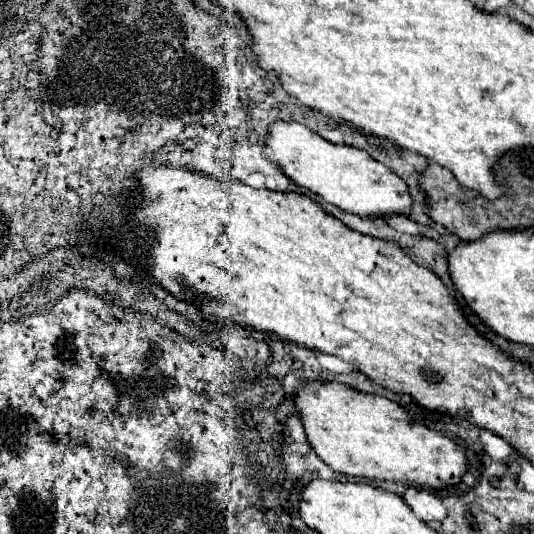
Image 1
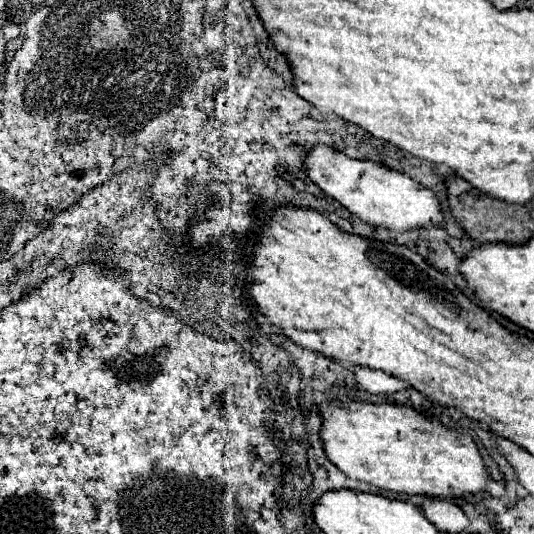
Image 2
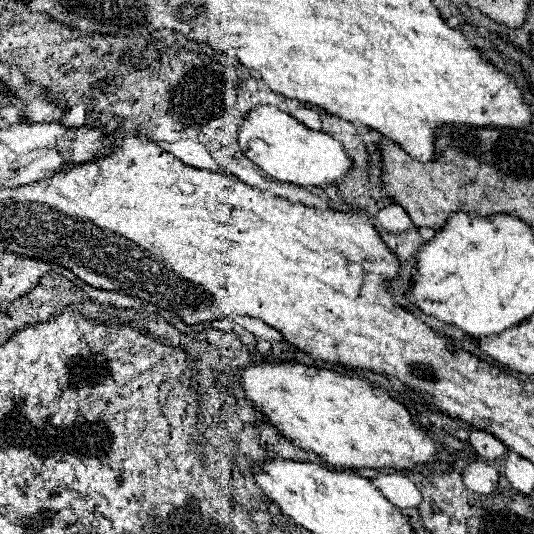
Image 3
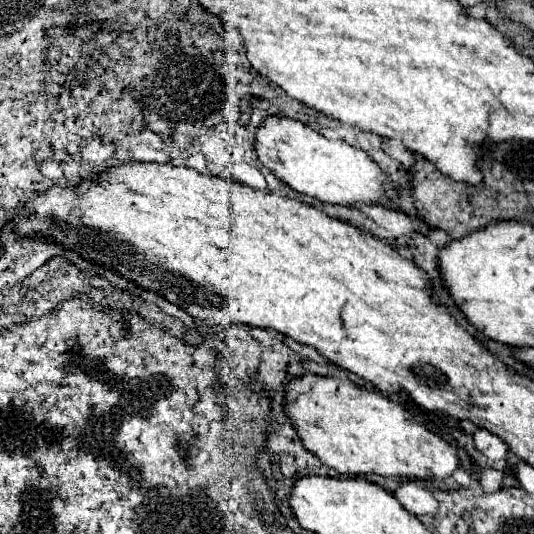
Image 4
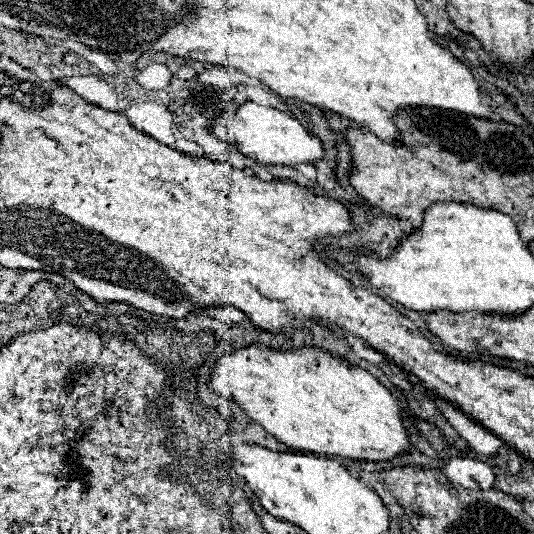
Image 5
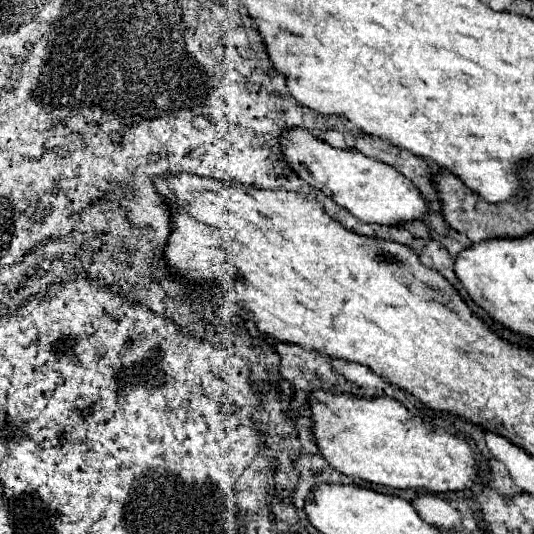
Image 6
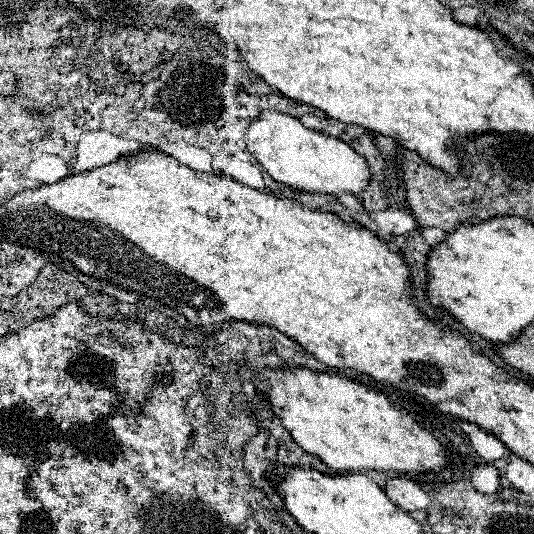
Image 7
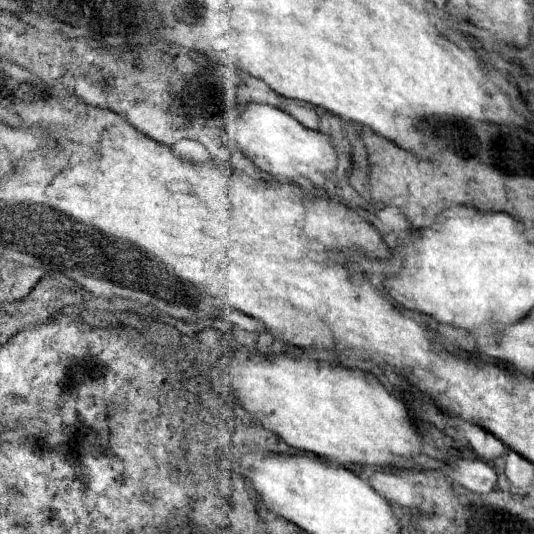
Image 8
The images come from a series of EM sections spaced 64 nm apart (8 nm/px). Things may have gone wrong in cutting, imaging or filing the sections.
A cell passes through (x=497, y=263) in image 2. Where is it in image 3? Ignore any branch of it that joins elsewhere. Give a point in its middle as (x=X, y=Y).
(x=486, y=274)

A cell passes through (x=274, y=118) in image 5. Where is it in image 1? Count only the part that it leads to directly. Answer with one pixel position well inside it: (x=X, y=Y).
(x=344, y=176)

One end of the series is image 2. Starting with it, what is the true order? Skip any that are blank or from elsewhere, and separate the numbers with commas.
2, 6, 1, 4, 7, 3, 8, 5

